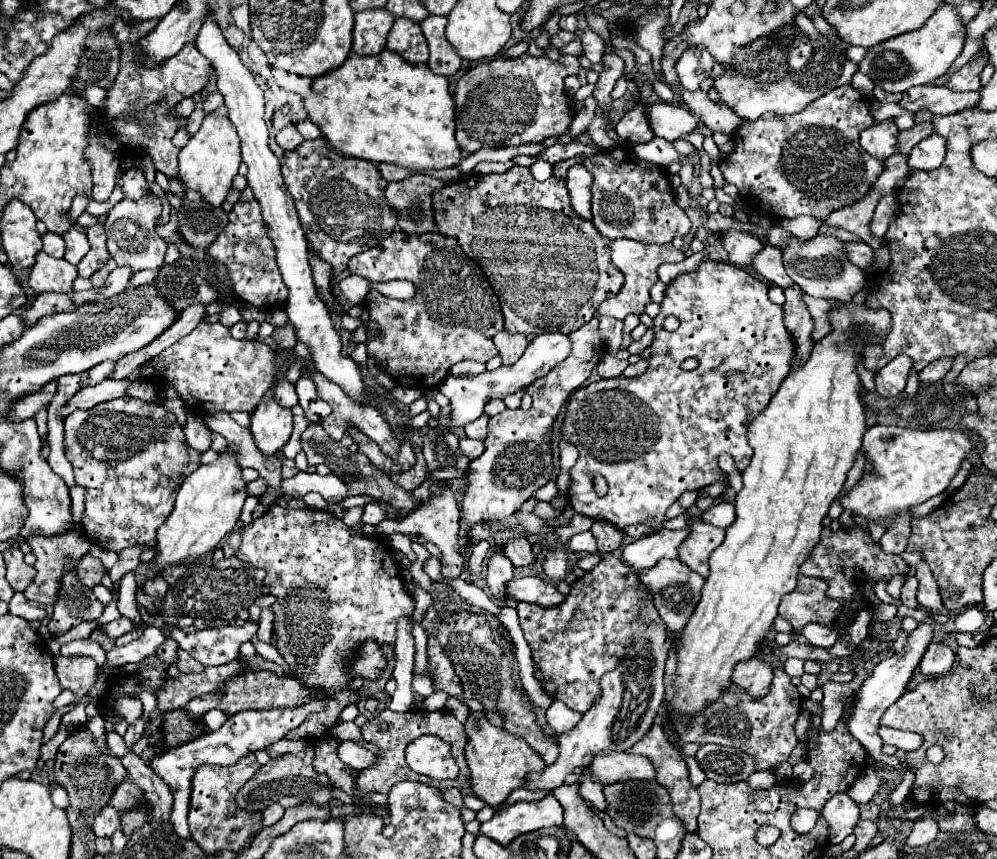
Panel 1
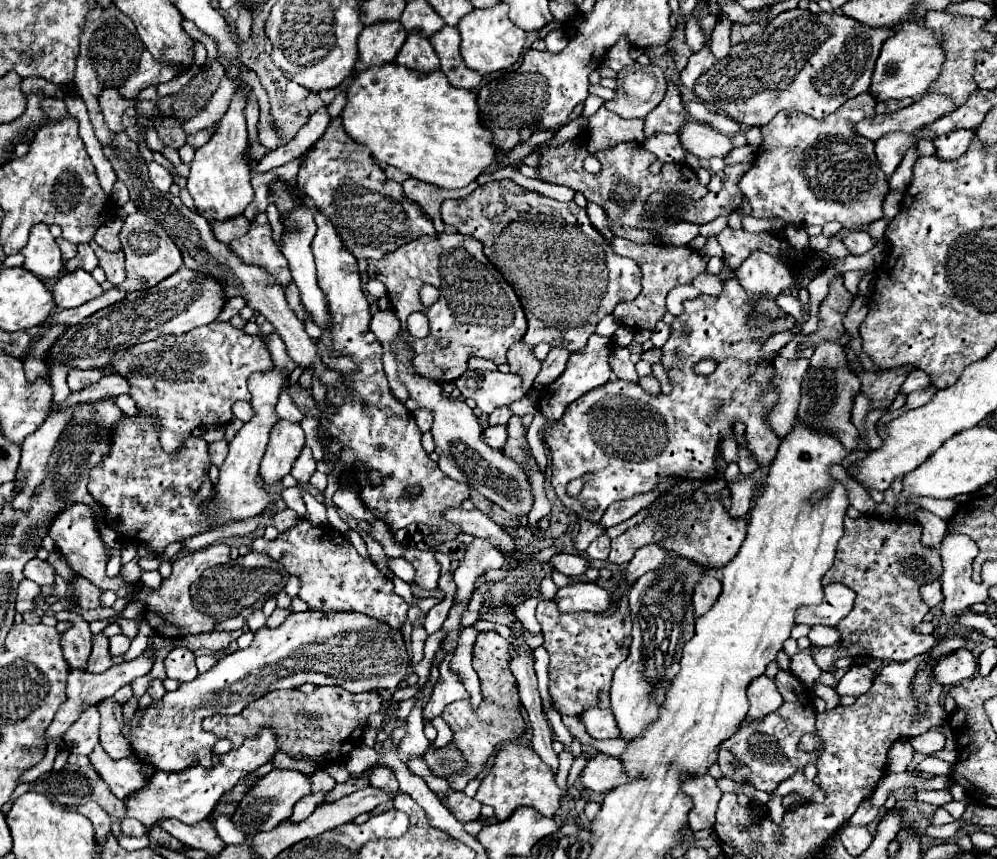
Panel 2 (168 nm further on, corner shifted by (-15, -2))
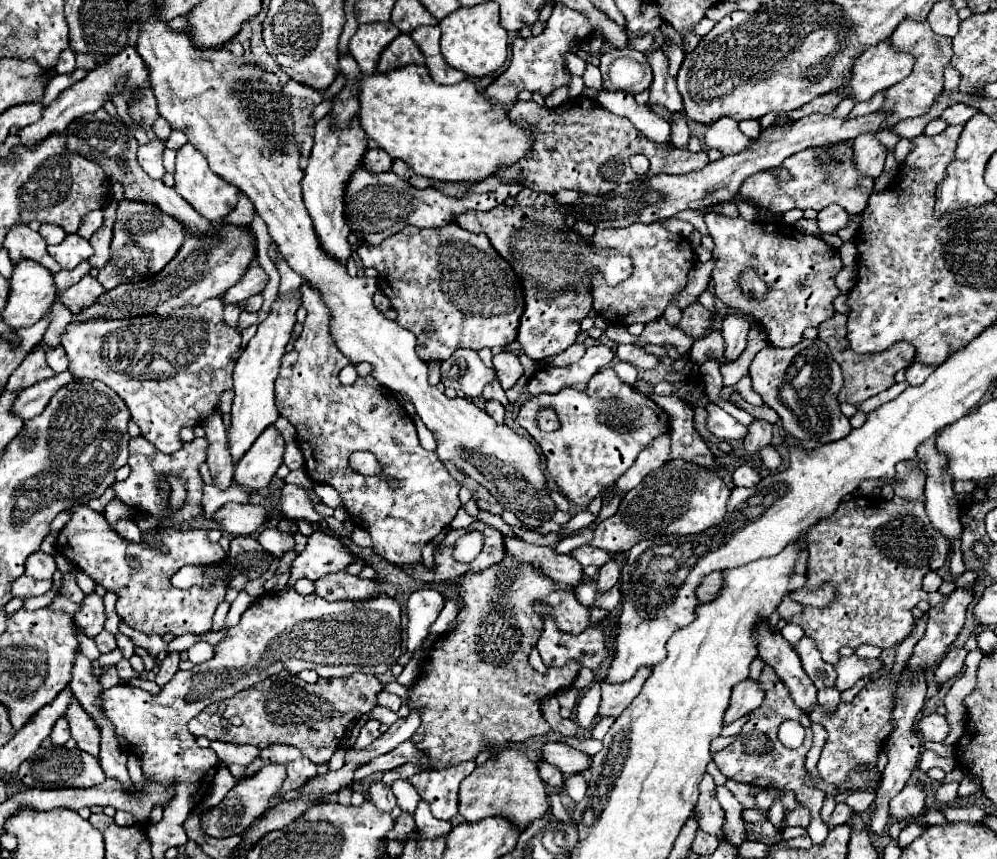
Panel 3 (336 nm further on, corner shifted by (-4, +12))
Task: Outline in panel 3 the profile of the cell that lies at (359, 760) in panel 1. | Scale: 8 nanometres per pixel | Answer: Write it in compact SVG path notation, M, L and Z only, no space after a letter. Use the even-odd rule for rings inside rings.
M377 781L369 787L369 799L375 803L375 807L379 811L385 811L385 813L391 813L393 807L397 805L393 791L389 787L385 787L381 781Z

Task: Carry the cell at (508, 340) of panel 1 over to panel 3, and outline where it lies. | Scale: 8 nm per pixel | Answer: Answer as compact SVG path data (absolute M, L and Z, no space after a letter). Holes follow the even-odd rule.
M499 353L499 355L495 355L493 365L495 365L497 379L499 379L503 391L511 389L519 381L519 377L523 375L523 367L521 367L515 353Z

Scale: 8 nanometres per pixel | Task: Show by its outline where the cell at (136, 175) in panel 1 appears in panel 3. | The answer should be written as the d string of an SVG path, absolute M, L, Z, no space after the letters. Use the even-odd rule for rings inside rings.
M151 139L147 145L139 145L137 159L143 165L145 173L153 179L161 179L165 175L165 167L163 167L163 161L161 161L163 149L165 149L165 143L159 141L159 139Z

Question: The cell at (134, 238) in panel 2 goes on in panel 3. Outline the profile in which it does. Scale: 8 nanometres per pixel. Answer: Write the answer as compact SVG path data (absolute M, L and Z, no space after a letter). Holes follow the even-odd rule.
M123 199L117 209L117 221L111 241L111 257L99 271L97 281L109 291L121 283L137 283L157 275L177 255L177 251L185 241L185 235L187 235L185 225L175 217L161 213L161 209L157 209L155 205Z

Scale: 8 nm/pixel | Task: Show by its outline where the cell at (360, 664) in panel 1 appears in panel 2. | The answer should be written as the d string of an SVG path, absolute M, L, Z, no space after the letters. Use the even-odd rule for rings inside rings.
M304 611L304 613L290 613L288 619L278 625L276 629L262 627L248 649L238 649L216 663L210 671L198 675L194 681L180 683L180 687L172 693L166 693L158 705L154 705L154 713L144 713L138 729L138 717L132 719L132 749L144 761L154 765L162 771L182 771L192 763L200 763L208 767L212 747L218 741L214 733L206 733L202 729L202 719L224 713L236 715L252 701L260 699L268 691L276 689L296 689L302 683L314 685L338 685L348 689L350 693L364 693L372 689L388 689L394 691L408 675L408 651L398 629L388 627L386 623L378 623L378 619L356 615L356 613L320 613L320 611Z

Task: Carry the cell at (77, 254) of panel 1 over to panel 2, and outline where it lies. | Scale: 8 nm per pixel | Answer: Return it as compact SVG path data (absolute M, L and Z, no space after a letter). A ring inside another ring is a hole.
M80 243L78 245L78 255L74 259L70 259L66 265L64 265L68 271L74 271L74 269L86 269L88 273L94 271L98 267L98 257L94 255L92 247L88 243Z

